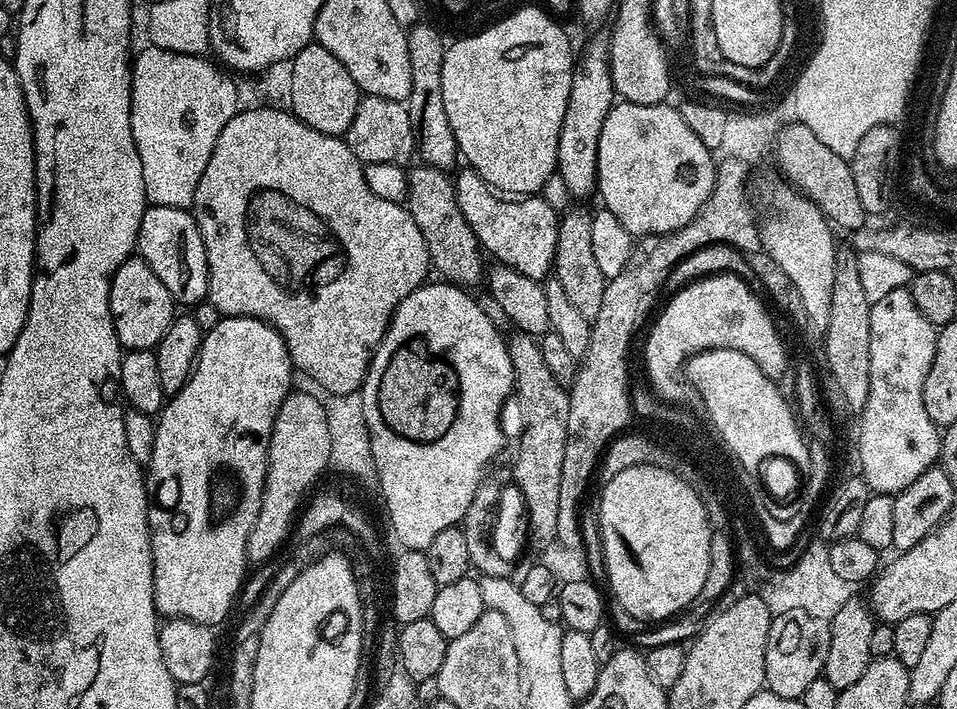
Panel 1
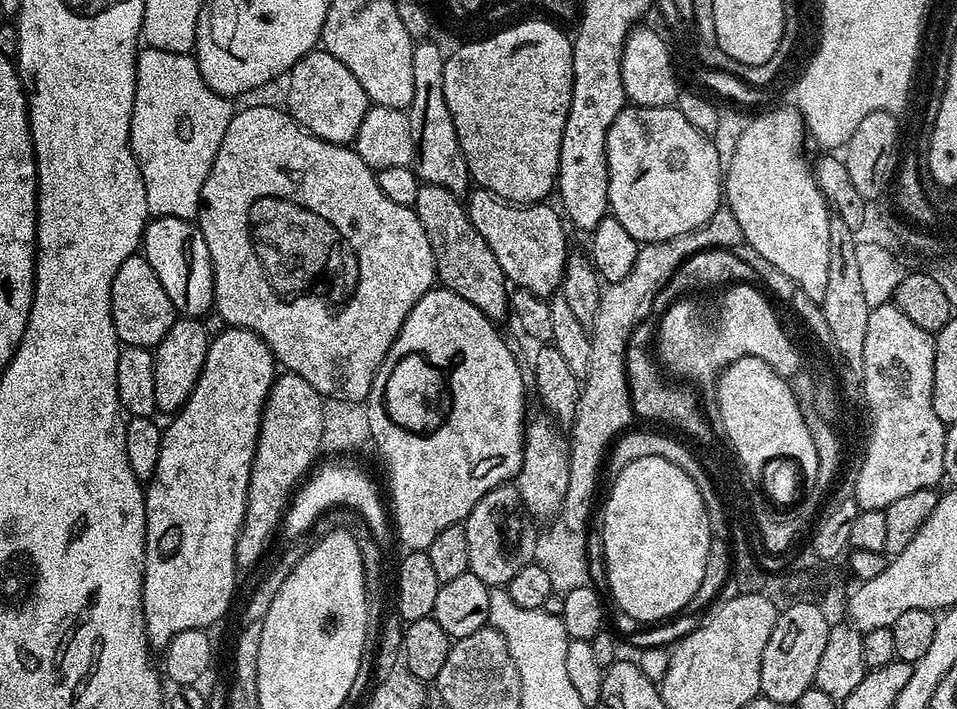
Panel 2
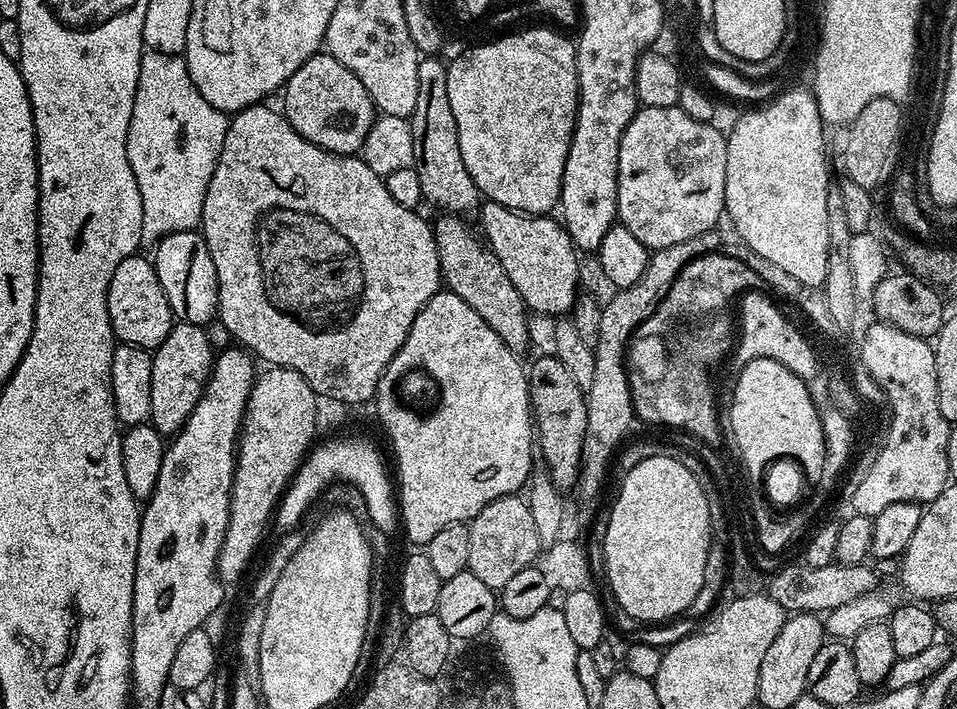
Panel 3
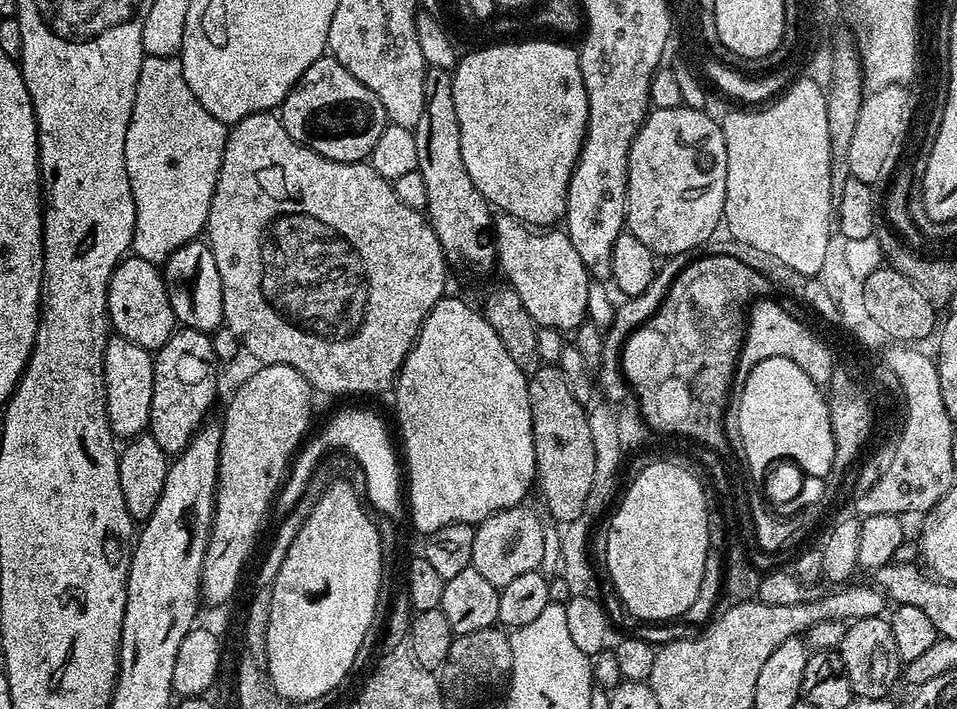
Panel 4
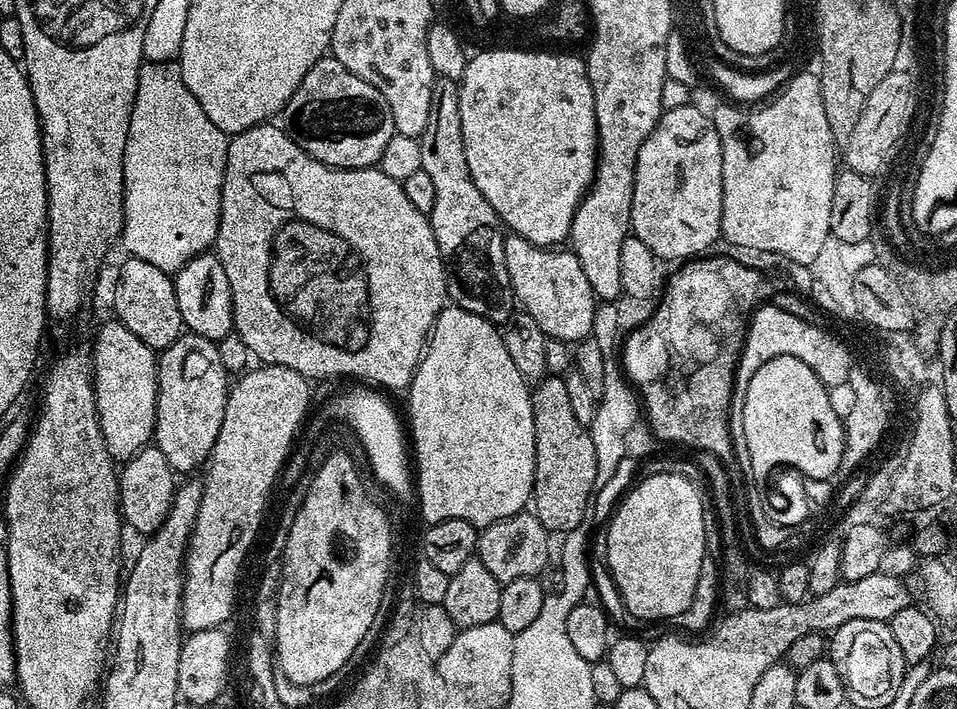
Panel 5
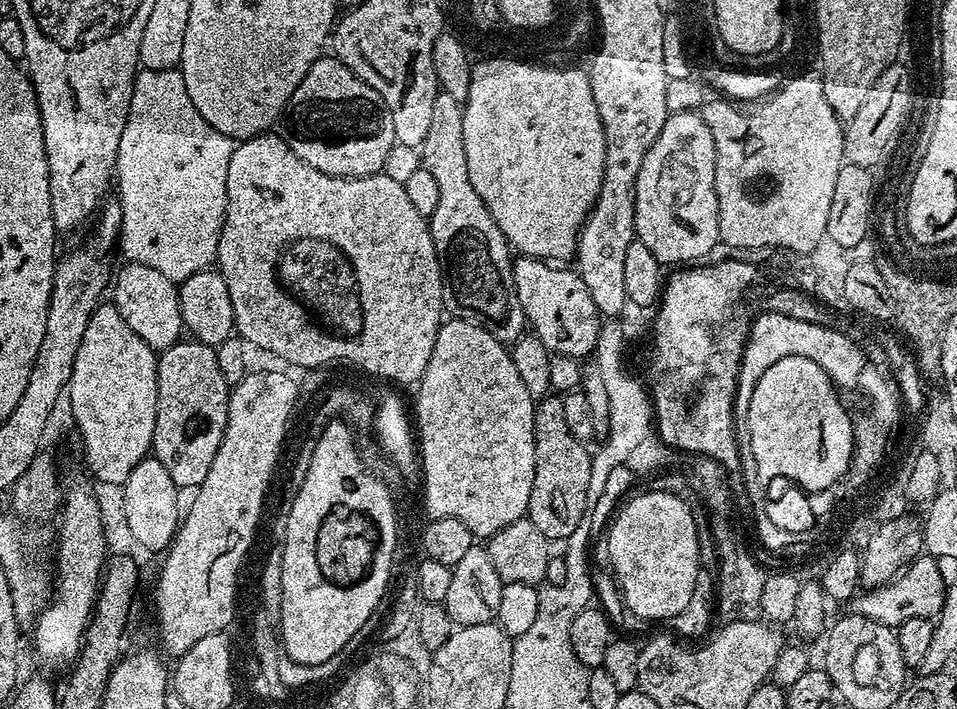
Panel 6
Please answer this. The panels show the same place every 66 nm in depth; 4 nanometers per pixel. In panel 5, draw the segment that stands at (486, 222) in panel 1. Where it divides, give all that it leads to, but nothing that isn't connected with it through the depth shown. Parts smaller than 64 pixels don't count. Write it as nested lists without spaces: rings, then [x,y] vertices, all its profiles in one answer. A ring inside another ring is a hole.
[[[504,236],[506,270],[510,274],[515,303],[524,307],[521,308],[523,315],[534,318],[534,322],[548,339],[575,345],[591,337],[598,301],[575,252],[560,251],[564,250],[528,244],[526,238],[521,236]]]

